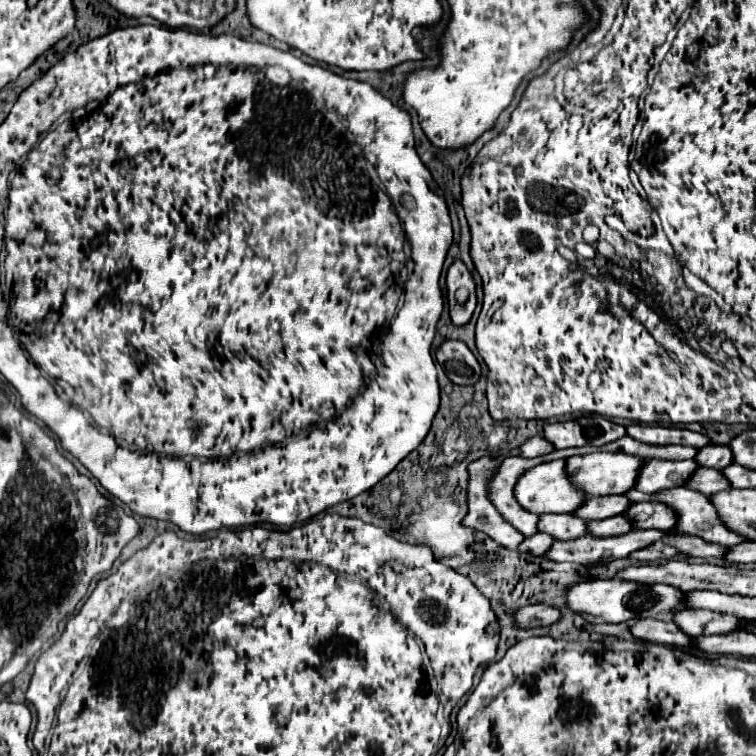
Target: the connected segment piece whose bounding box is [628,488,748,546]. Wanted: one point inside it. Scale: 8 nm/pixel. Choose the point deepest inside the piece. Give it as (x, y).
(698, 517)

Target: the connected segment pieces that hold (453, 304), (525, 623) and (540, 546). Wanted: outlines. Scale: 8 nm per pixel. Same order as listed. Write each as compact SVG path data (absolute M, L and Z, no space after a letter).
M456 260L446 274L448 306L454 326L466 326L476 308L476 286L462 260Z
M532 604L526 608L520 608L516 612L516 622L520 628L538 628L538 626L550 626L562 618L562 612L548 604Z
M538 532L538 536L528 536L524 540L524 544L520 544L520 552L526 552L526 554L532 554L532 556L544 556L552 544L556 542L556 538L544 534L544 532Z

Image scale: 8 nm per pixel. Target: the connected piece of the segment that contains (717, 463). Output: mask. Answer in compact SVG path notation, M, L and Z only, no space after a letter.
M712 444L710 448L700 448L700 450L698 450L696 462L698 462L700 466L706 466L706 468L724 470L726 466L730 466L730 464L734 462L734 456L732 456L732 450L730 450L728 446Z

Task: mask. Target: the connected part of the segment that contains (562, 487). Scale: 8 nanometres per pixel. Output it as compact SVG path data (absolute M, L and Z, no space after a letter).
M564 460L540 464L520 476L516 484L516 498L526 510L536 514L574 514L586 502L586 494L572 484Z

